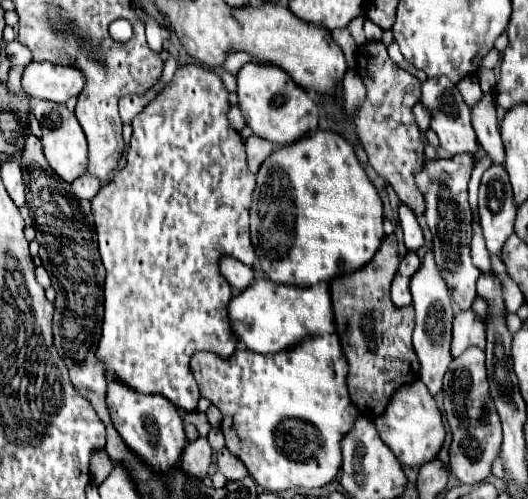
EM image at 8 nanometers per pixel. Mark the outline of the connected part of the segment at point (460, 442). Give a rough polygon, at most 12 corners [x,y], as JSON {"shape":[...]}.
{"shape":[[484,351],[444,375],[450,471],[484,481],[500,453]]}

